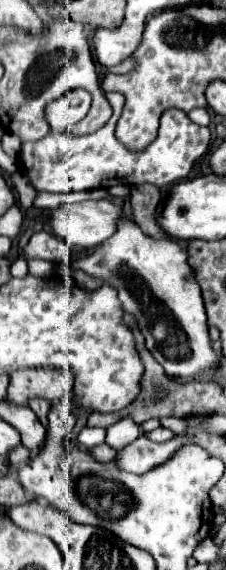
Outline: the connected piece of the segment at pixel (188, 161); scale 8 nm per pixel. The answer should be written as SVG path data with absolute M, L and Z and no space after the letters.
M106 92L106 98L114 110L114 116L94 134L88 136L68 136L68 134L48 134L42 140L22 142L18 154L18 170L24 172L36 190L46 192L80 192L94 188L110 188L116 182L136 186L154 184L158 188L174 184L190 174L194 162L208 150L210 130L194 124L186 112L170 108L160 118L160 128L156 140L142 152L128 150L116 138L116 124L122 116L126 98L120 92Z

